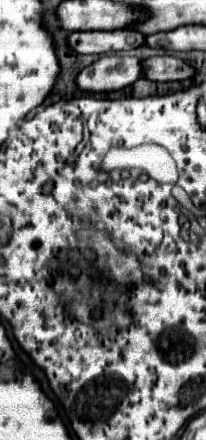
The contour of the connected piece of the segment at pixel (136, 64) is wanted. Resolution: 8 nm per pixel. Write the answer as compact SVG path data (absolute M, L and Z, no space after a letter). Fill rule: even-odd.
M101 57L99 61L85 67L75 83L83 91L117 91L127 85L133 85L141 79L143 67L137 57Z

